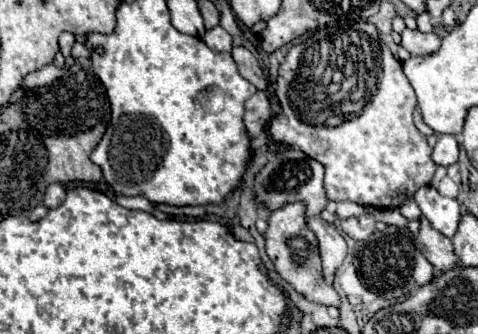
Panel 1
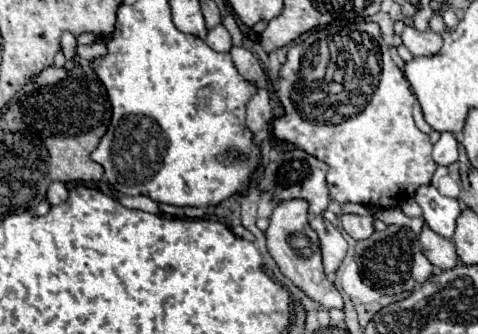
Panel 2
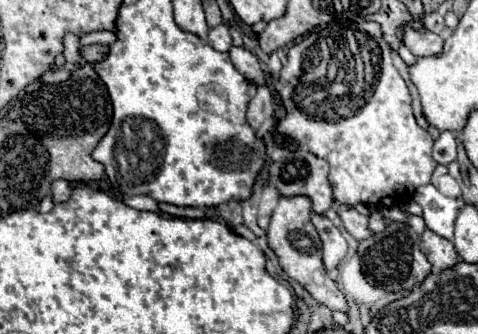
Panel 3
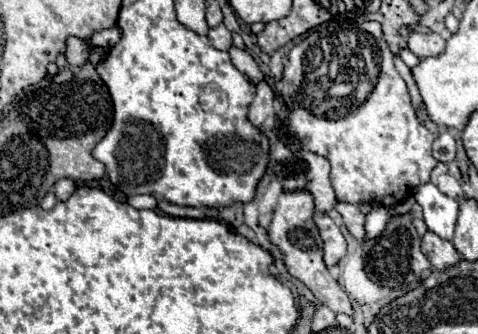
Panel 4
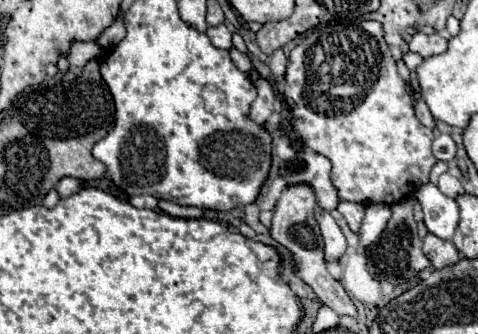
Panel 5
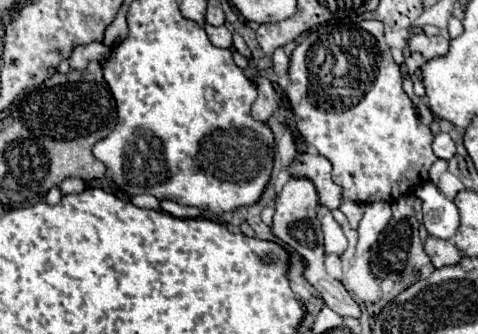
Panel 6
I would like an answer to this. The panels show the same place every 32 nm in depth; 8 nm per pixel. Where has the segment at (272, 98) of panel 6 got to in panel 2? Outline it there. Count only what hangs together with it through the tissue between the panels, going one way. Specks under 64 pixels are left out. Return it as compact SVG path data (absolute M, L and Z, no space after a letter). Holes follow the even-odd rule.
M260 88L252 100L246 104L246 124L256 134L264 122L272 118L272 106L270 106L270 94L266 88Z

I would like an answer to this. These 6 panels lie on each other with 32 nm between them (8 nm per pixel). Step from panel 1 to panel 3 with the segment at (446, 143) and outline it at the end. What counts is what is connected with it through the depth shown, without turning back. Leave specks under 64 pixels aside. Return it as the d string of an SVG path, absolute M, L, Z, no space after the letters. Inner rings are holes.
M442 132L440 138L434 142L434 150L432 150L432 158L438 164L450 164L452 160L456 160L456 140L452 136L452 132Z

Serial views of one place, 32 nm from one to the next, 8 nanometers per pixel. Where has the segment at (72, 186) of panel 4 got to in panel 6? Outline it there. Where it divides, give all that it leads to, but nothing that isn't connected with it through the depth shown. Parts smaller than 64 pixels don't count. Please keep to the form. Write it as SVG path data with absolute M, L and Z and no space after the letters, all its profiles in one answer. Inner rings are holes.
M68 178L60 184L64 194L74 194L74 192L84 192L86 190L86 182L82 178Z

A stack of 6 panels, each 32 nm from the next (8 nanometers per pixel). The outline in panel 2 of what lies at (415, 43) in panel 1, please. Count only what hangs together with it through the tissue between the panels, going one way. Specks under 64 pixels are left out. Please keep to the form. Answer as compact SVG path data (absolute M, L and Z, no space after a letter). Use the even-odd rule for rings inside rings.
M410 26L404 28L402 42L414 56L434 56L442 48L442 36L440 34L434 34L430 30L428 32L418 32Z

